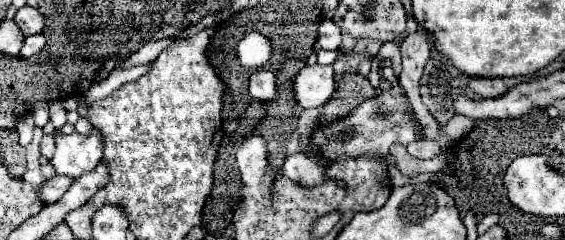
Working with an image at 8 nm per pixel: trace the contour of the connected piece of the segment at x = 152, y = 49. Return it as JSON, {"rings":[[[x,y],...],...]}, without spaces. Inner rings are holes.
{"rings":[[[172,36],[172,38],[164,38],[164,40],[156,40],[156,42],[148,42],[148,44],[144,44],[138,52],[134,52],[134,54],[128,56],[126,60],[122,60],[116,68],[126,70],[126,68],[132,68],[132,66],[150,64],[150,62],[154,62],[154,60],[158,58],[158,54],[160,54],[164,48],[168,48],[168,46],[172,44],[172,40],[174,40],[174,36]]]}

